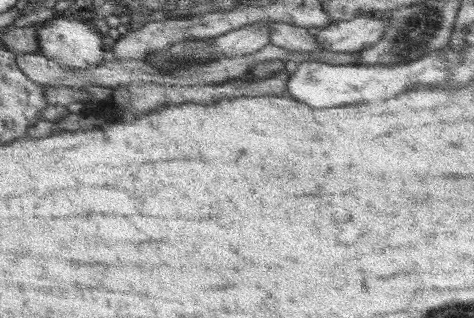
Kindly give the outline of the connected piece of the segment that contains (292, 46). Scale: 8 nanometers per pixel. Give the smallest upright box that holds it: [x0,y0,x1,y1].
[269,22,323,52]

